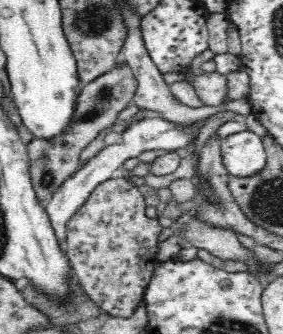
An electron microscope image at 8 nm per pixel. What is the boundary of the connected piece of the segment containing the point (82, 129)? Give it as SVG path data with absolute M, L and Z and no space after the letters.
M123 60L105 74L80 88L78 98L75 100L75 111L70 125L62 134L55 134L54 138L37 138L33 136L28 146L29 170L35 192L39 202L45 203L51 194L63 184L66 178L77 172L82 166L80 156L83 149L99 136L99 133L111 127L118 121L118 114L134 97L137 81L131 67Z

